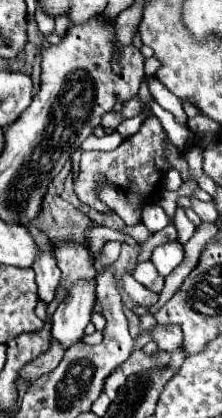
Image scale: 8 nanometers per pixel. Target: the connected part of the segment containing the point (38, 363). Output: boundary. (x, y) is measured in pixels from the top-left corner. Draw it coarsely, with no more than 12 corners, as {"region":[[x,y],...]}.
{"region":[[52,337],[50,348],[20,371],[24,382],[52,372],[65,349]]}

